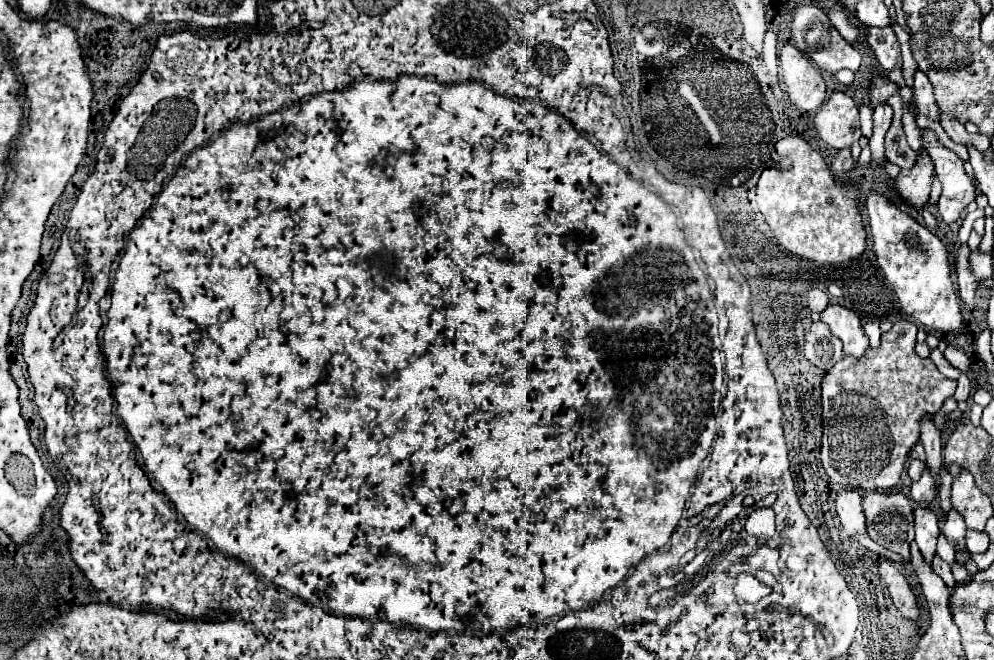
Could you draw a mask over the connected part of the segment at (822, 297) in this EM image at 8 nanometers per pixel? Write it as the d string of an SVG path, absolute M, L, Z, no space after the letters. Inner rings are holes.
M812 289L812 291L808 293L808 309L810 309L812 313L824 311L824 307L826 307L828 303L830 303L830 299L828 299L828 295L826 295L824 291Z

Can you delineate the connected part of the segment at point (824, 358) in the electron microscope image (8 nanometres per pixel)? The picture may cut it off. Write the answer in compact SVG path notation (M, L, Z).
M816 325L818 333L810 333L808 339L804 341L804 355L806 359L816 365L822 371L828 371L836 361L840 361L844 357L842 351L842 343L840 339L836 339L826 325Z

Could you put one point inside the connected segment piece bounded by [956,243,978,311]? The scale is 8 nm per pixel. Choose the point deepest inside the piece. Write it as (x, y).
(967, 286)

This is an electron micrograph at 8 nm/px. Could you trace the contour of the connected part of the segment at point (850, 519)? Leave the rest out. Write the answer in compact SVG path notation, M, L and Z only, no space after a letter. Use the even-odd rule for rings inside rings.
M844 487L838 497L836 497L836 514L840 523L844 525L846 531L850 531L852 527L852 535L854 533L866 533L864 531L864 523L860 525L860 519L862 519L862 499L860 495L856 493L856 490L851 487Z

